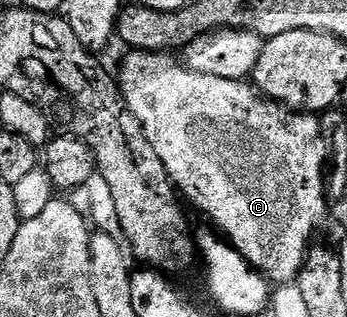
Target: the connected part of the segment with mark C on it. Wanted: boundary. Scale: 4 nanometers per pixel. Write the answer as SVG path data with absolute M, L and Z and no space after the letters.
M130 51L127 59L122 63L122 72L117 72L118 86L122 88L122 96L126 102L126 108L140 121L144 129L144 137L152 149L156 149L156 157L164 161L164 169L170 174L170 180L180 192L181 198L187 204L191 203L198 211L203 211L221 232L227 243L234 247L244 257L255 271L266 276L274 285L285 285L297 280L298 271L306 260L306 252L310 238L314 231L322 227L322 222L328 219L328 204L326 201L326 184L328 182L328 139L324 134L324 128L317 118L310 113L295 113L272 99L258 94L257 90L249 82L241 79L225 79L224 77L208 77L204 73L196 73L188 69L181 62L174 60L170 53L156 51Z

